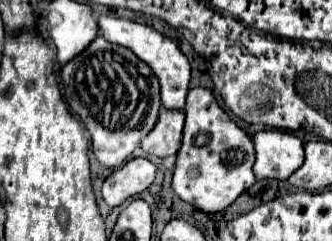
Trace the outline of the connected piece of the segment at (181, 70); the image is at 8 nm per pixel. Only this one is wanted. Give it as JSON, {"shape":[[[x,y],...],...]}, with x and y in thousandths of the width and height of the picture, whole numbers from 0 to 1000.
{"shape":[[[301,66],[295,75],[295,108],[301,108],[301,141],[337,174],[337,183],[361,183],[392,199],[422,249],[434,249],[458,299],[470,307],[476,340],[482,340],[482,398],[488,398],[488,440],[500,448],[554,448],[560,423],[560,390],[566,390],[566,340],[572,340],[572,266],[560,249],[560,232],[542,216],[542,199],[500,158],[494,141],[482,141],[476,124],[440,108],[440,100],[416,100],[398,83],[373,83],[373,75],[343,75],[343,66]]]}

